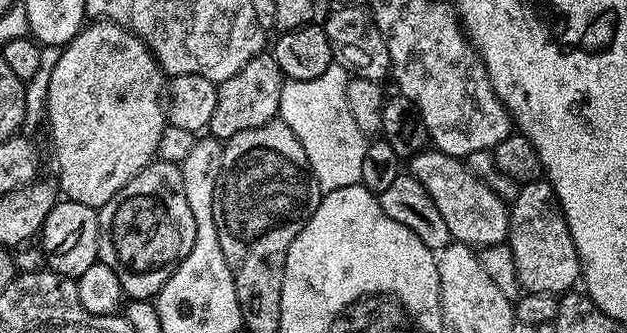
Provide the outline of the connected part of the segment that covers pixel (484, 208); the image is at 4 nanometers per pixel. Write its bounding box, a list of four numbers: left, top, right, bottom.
[410,148,509,248]

